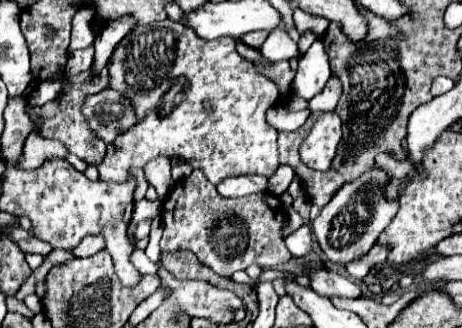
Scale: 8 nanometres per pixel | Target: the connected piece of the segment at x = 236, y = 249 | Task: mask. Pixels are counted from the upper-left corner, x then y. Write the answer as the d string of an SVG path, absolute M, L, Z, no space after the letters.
M191 172L189 178L175 184L163 202L163 238L161 250L191 250L199 260L217 264L219 276L231 276L251 264L261 268L281 268L291 254L283 244L281 200L271 192L259 192L245 198L225 198L203 176Z

